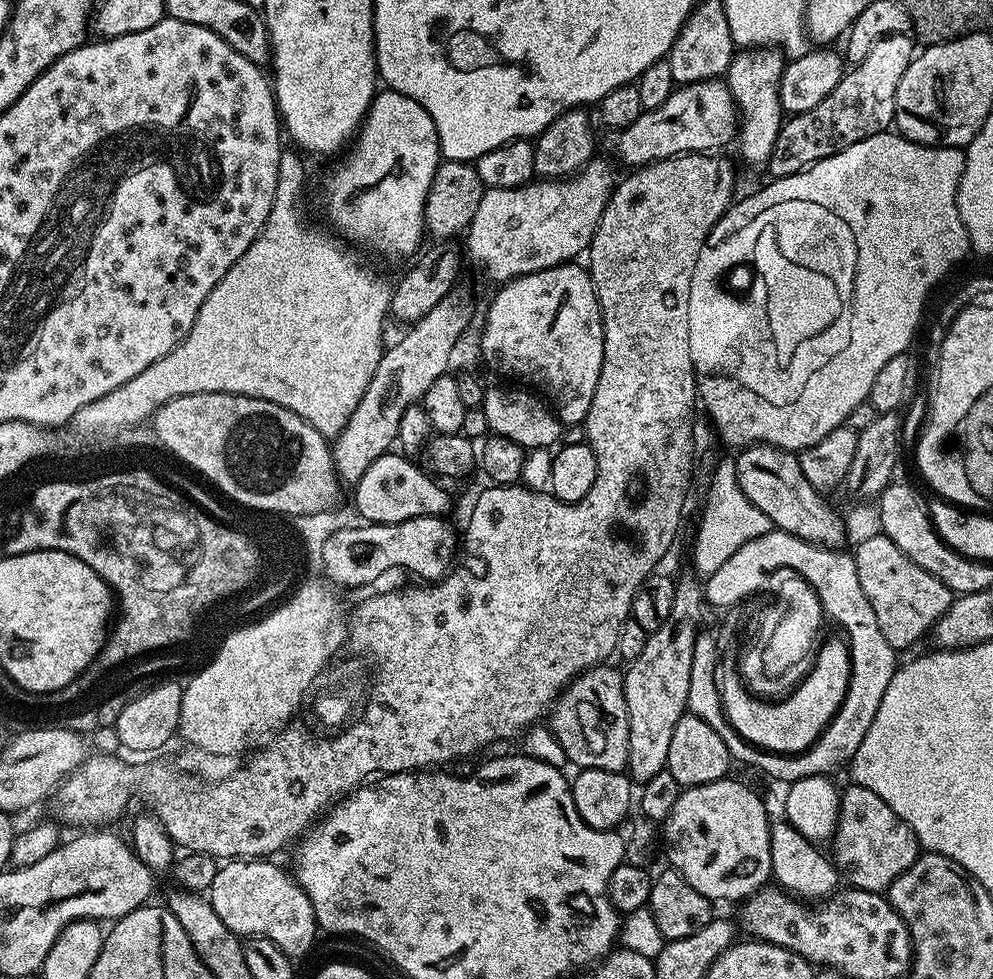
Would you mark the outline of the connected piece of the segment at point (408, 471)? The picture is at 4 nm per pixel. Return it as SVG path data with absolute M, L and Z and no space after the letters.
M389 450L370 462L366 474L362 474L362 478L354 485L356 512L361 516L359 519L369 524L396 524L423 516L447 517L452 500L447 490L440 485L443 483L429 475L415 459L404 454L395 456L394 453Z

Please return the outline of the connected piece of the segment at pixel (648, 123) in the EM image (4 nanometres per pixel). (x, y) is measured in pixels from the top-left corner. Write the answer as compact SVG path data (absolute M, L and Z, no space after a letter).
M723 79L682 84L662 102L662 106L645 110L630 126L619 129L616 152L629 169L635 170L656 160L683 156L690 152L712 154L716 148L733 143L738 131L736 103Z

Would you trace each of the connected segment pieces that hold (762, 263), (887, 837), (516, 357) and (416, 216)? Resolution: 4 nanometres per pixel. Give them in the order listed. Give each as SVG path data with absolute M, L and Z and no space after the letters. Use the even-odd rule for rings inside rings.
M889 130L879 132L870 138L862 138L862 142L854 142L854 146L846 146L846 150L838 150L838 154L830 154L830 158L822 158L822 162L811 164L804 172L790 174L781 180L772 178L765 188L757 190L753 196L745 200L737 199L721 216L720 221L712 227L702 250L698 254L698 262L694 262L694 278L690 278L690 310L688 325L690 326L690 358L696 371L696 395L699 403L708 413L715 435L720 436L735 450L743 450L751 444L772 444L775 448L784 448L788 452L801 453L805 448L814 446L826 438L836 428L843 428L848 423L854 409L862 406L870 394L870 386L874 386L874 378L882 371L882 366L890 362L898 354L909 351L916 336L916 327L920 324L920 315L924 312L924 303L932 292L932 287L963 258L969 255L968 231L958 214L956 195L964 169L964 152L958 148L946 148L931 144L915 144L904 136ZM745 264L752 268L752 289L745 300L739 300L732 292L724 289L720 279L731 268ZM830 354L840 354L830 362ZM774 378L826 378L826 394L824 402L816 402L816 408L794 410L794 414L786 412L786 408L770 408L770 406L740 406L742 394L774 394Z
M854 782L843 789L840 797L840 815L836 830L830 841L831 859L839 869L839 875L853 888L867 892L887 893L888 887L922 854L922 849L914 830L906 822L896 817L896 812L874 794Z
M576 262L559 264L534 274L519 276L497 287L496 297L484 320L484 333L480 336L480 352L485 362L492 368L500 368L504 376L521 376L524 380L533 380L541 393L549 392L553 400L551 403L558 409L560 423L564 426L583 425L590 410L590 402L594 402L594 390L598 386L598 374L604 361L604 327L600 303L587 267L580 265L579 268L578 265Z
M391 90L377 91L350 151L341 155L336 162L336 169L329 174L328 181L324 184L324 204L332 219L331 227L345 241L353 245L361 244L388 260L400 260L403 256L415 257L421 251L420 239L425 239L426 236L428 191L436 168L442 163L438 130L430 114L426 114L426 110L422 110L422 106L414 102L414 98L406 98Z

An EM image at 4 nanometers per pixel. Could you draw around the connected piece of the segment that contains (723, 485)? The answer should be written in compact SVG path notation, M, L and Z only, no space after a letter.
M720 460L716 464L716 470L708 482L708 501L704 504L704 513L700 516L700 526L696 530L696 542L692 550L692 564L696 567L695 575L700 578L707 578L714 574L746 542L754 538L762 538L762 534L773 531L770 518L746 498L742 486L738 482L736 473L736 461Z

